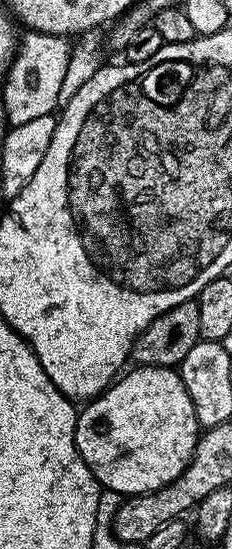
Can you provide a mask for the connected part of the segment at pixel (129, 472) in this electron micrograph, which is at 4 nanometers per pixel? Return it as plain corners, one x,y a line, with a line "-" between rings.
159,366
134,369
78,411
75,430
75,446
98,484
125,498
157,492
179,478
199,439
195,406
191,406
180,371

